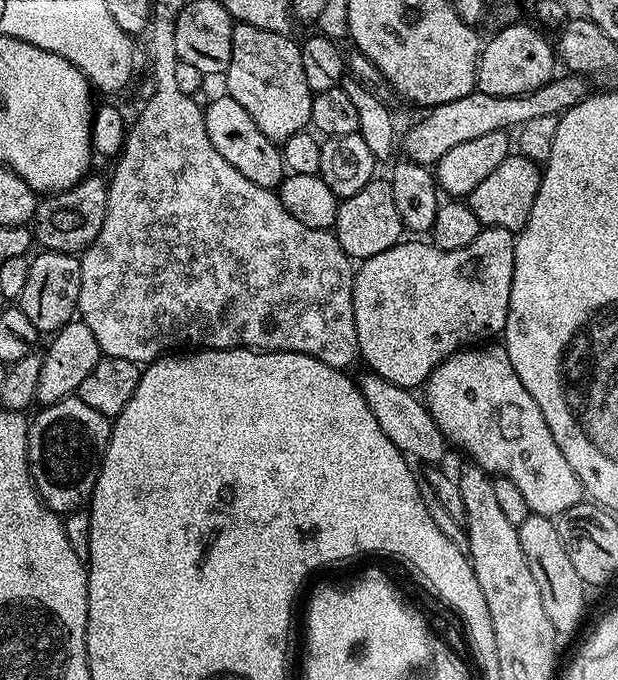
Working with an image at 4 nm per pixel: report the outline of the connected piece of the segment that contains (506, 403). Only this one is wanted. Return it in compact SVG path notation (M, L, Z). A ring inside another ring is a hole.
M472 346L447 356L428 375L422 388L423 403L449 445L457 444L462 451L469 452L471 459L478 462L485 472L511 480L518 490L522 490L529 513L555 518L570 506L581 503L580 479L574 474L570 462L566 462L562 450L558 450L558 442L554 442L546 418L542 418L538 402L534 402L526 386L522 386L508 351L503 346L488 347L492 346Z

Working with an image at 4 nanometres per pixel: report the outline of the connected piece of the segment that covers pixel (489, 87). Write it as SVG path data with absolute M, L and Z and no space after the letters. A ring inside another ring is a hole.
M508 22L503 25L497 36L487 37L486 43L480 49L480 65L476 67L476 85L479 91L486 94L494 94L495 96L524 96L527 92L533 92L553 79L552 72L558 68L558 56L548 45L548 40L536 28L531 28L528 24L520 24L521 22Z

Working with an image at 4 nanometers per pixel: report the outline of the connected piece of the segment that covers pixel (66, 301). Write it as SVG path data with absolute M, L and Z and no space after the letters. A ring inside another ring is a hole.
M47 250L37 251L37 256L33 255L30 260L30 274L26 277L26 286L22 286L22 294L18 301L18 307L26 314L26 318L30 318L30 322L34 322L34 326L41 334L55 334L60 331L62 326L66 326L77 315L78 312L78 294L82 286L82 278L80 277L80 256L71 252L50 252Z

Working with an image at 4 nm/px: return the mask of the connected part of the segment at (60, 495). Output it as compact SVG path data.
M76 394L66 397L65 400L59 400L53 404L41 407L39 410L41 412L38 413L36 417L33 415L28 425L28 473L32 475L32 485L35 486L36 493L40 495L44 507L50 509L51 512L67 514L83 509L85 505L91 501L92 491L96 485L96 479L100 473L100 467L102 466L104 455L108 449L108 443L112 437L112 424L110 423L109 417L98 414L98 410L86 406L86 402L82 402L79 395Z

